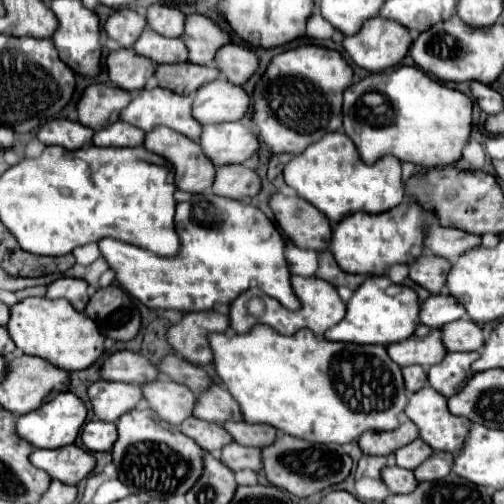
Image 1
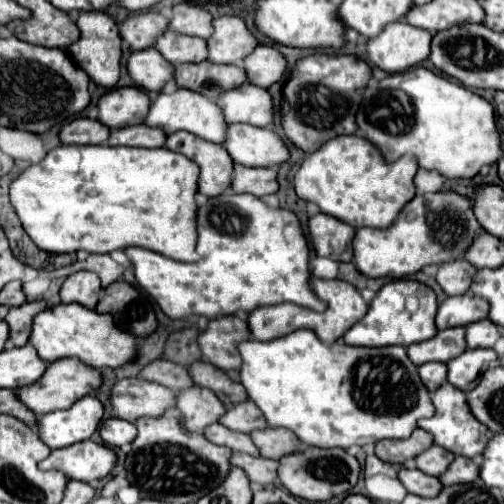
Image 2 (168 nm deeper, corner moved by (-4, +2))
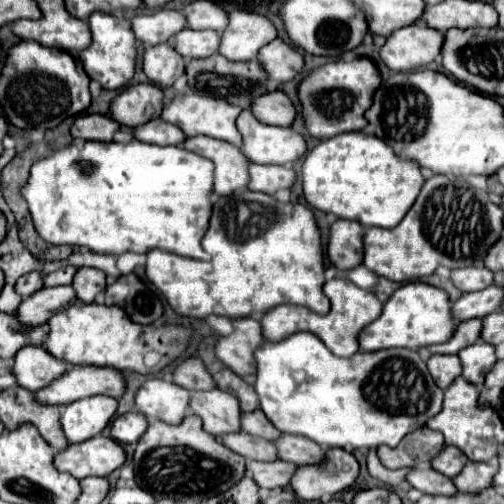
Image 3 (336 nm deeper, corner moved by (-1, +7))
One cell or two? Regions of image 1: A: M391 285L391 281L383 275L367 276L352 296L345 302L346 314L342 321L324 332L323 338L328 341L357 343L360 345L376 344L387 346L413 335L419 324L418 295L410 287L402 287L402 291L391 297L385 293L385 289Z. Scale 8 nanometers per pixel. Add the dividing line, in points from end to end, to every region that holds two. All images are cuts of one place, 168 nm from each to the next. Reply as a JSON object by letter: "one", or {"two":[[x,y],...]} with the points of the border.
{"A":"one"}

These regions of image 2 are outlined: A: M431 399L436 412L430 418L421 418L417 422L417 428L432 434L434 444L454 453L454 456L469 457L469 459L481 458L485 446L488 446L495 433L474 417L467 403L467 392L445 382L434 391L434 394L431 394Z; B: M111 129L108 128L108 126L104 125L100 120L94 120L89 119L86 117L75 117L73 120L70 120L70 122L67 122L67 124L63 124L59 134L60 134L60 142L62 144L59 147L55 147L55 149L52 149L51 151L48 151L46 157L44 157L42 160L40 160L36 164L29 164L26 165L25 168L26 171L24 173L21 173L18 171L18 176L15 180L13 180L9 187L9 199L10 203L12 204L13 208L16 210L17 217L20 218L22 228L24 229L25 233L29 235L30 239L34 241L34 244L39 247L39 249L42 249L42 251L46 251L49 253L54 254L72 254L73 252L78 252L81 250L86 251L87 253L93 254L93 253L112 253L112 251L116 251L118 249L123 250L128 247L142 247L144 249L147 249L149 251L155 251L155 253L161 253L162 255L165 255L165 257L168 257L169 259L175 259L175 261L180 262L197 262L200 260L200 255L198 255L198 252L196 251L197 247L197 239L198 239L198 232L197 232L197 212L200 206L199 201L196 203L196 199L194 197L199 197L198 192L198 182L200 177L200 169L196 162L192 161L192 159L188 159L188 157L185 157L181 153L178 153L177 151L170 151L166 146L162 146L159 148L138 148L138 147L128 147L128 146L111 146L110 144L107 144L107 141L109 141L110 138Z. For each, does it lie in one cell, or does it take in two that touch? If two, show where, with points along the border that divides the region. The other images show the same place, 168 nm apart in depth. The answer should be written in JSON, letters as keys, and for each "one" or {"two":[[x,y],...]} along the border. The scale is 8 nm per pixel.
{"A":"one","B":{"two":[[62,144],[84,144],[106,144]]}}

